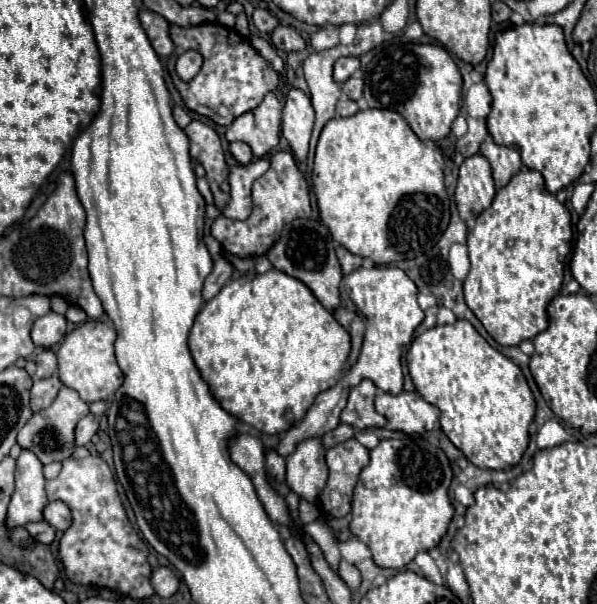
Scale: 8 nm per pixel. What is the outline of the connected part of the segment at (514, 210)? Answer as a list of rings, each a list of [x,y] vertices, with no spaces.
[[[524,168],[512,176],[512,180],[496,192],[492,206],[478,214],[474,230],[468,232],[468,252],[472,266],[464,280],[464,300],[498,344],[518,346],[522,340],[532,340],[548,326],[546,306],[562,286],[564,260],[570,252],[570,240],[570,212],[550,192],[546,192],[540,172],[530,168]]]

